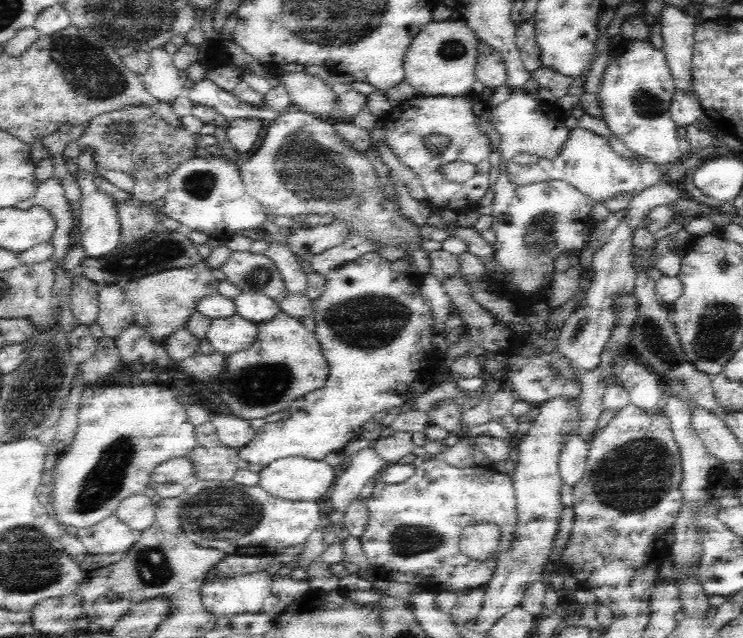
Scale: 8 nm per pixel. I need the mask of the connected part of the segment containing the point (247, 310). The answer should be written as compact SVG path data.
M243 292L235 302L237 314L257 324L273 320L283 312L280 303L262 293Z

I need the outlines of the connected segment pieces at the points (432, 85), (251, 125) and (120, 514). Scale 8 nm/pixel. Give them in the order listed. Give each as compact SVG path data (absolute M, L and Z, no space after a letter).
M459 16L442 22L430 22L408 48L404 58L405 82L408 82L418 95L473 97L472 85L476 82L475 70L480 56L479 38Z
M235 118L226 124L227 144L238 154L249 155L262 137L265 125L257 118Z
M144 494L130 496L120 502L115 515L132 530L142 532L150 528L155 520L155 501Z

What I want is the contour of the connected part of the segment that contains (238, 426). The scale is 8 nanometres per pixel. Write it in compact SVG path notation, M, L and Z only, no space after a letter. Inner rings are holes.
M218 414L211 422L219 441L230 448L244 448L257 433L248 421L235 415Z

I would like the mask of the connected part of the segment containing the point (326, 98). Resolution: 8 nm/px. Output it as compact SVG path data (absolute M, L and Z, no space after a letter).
M302 71L282 74L281 80L296 109L325 119L329 119L329 115L336 110L337 95L322 78Z

